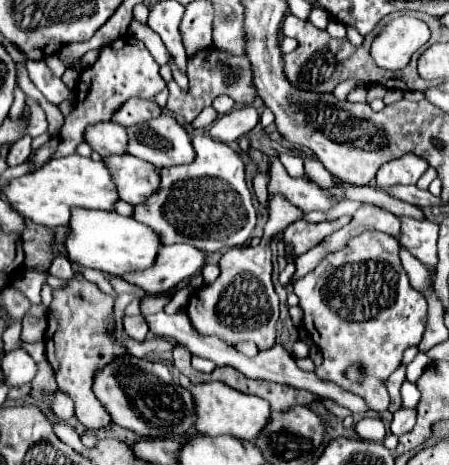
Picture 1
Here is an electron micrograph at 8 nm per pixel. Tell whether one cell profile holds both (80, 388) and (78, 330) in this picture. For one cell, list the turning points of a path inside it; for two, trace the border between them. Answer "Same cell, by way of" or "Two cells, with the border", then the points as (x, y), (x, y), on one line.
Same cell, by way of (72, 359)

